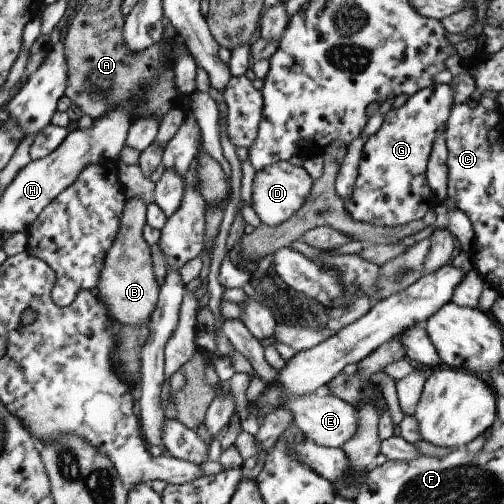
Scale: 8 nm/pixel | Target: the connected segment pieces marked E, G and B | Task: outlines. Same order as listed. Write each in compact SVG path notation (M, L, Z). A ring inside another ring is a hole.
M330 393L323 397L315 394L287 396L287 402L283 404L283 408L293 412L295 423L299 425L299 430L305 434L307 439L322 447L341 447L357 430L357 409L353 404L347 403Z
M433 83L406 98L399 108L389 109L382 116L379 130L363 143L351 196L342 201L351 218L393 228L419 221L429 208L433 209L439 203L427 184L426 164L433 140L439 134L444 136L451 104L451 86Z
M143 198L129 199L126 211L121 217L119 234L107 255L105 268L97 284L98 298L107 306L120 327L149 325L157 307L157 298L160 296L161 285L155 276L152 246L143 234L148 224L147 215L148 205Z

